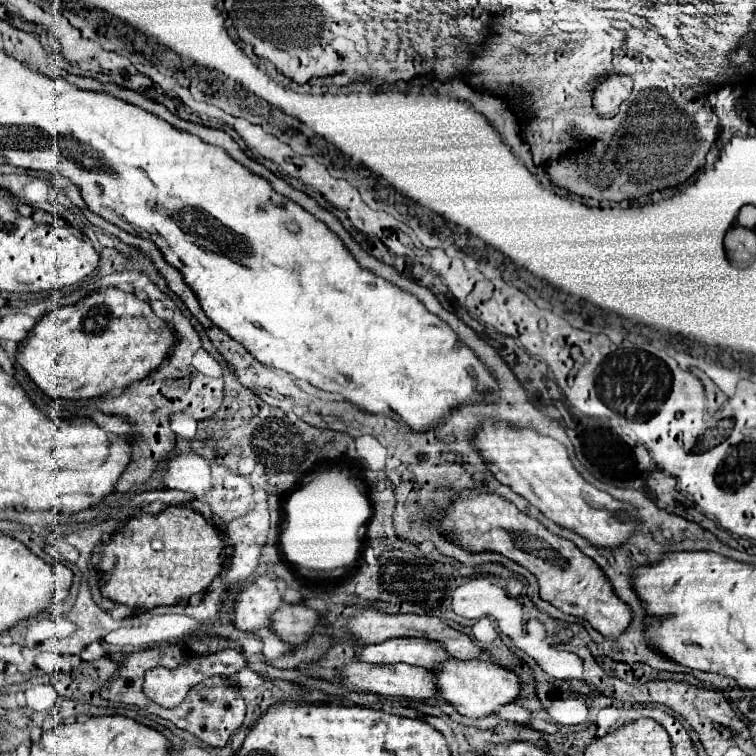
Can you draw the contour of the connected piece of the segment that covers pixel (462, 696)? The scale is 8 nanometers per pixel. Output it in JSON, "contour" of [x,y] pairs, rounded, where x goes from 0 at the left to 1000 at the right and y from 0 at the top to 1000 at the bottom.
{"contour":[[[590,872],[587,877],[579,877],[571,882],[571,890],[577,893],[577,914],[579,922],[587,925],[590,930],[601,933],[601,938],[624,951],[646,948],[651,946],[651,938],[661,933],[680,930],[680,925],[688,919],[688,901],[680,888],[664,885],[653,880],[651,874],[638,874],[638,872]]]}

